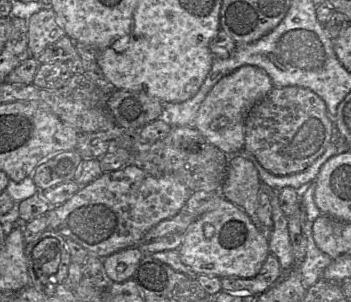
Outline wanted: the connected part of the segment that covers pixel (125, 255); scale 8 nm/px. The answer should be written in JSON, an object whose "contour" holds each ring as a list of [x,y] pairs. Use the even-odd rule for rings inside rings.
{"contour":[[[134,246],[102,258],[108,282],[124,282],[132,278],[144,254]]]}

